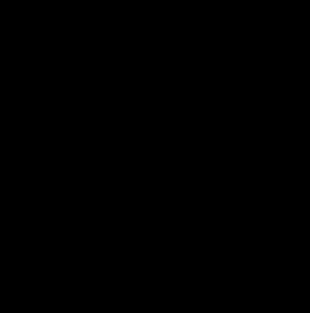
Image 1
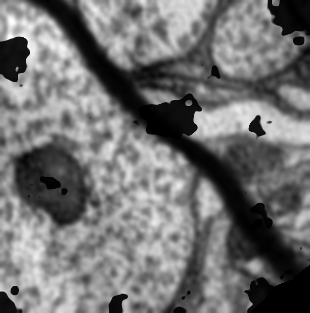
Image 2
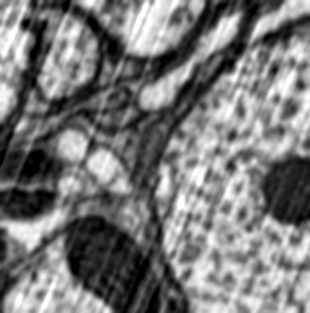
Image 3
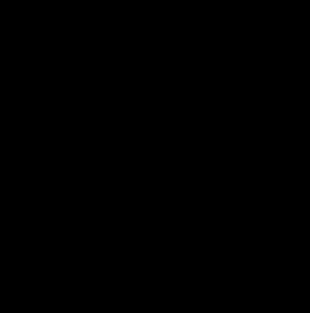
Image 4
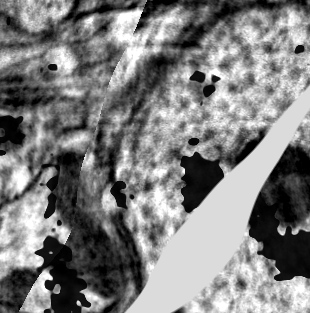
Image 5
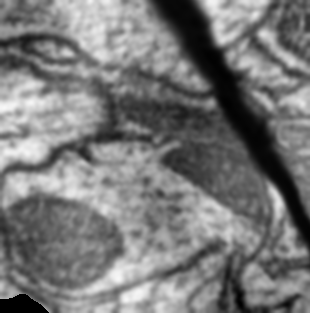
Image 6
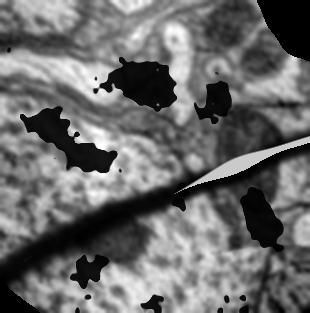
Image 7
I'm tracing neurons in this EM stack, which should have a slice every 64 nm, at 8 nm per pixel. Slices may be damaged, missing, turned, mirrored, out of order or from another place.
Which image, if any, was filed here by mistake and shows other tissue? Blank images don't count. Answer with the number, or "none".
6

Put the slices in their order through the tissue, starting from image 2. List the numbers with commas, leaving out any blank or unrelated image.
2, 5, 7, 3

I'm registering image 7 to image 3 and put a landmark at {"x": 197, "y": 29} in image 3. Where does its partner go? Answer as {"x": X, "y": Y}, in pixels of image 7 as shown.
{"x": 8, "y": 36}

